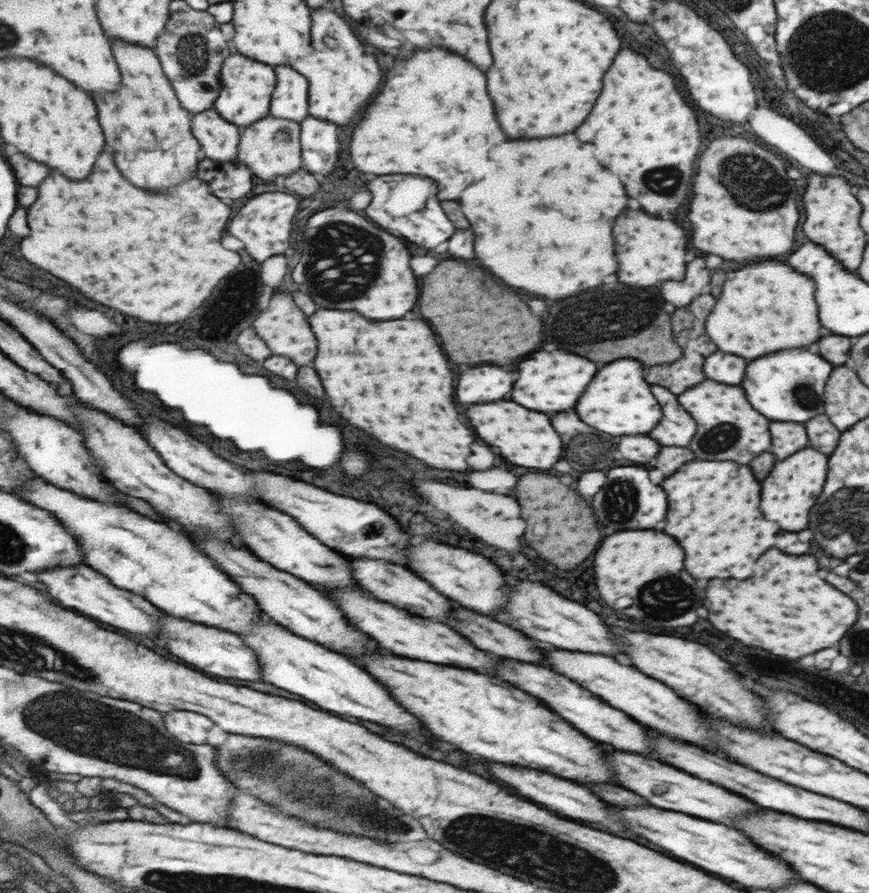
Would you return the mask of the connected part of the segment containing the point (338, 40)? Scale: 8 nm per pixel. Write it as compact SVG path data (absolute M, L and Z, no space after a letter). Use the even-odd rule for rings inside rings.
M325 8L315 10L315 54L307 56L303 62L293 62L293 68L297 72L303 72L303 76L311 82L311 116L329 120L337 126L351 124L355 116L361 114L361 110L369 104L369 100L375 96L373 90L381 84L381 70L379 64L371 54L365 52L365 46L353 36L351 26L345 18L337 16L335 12L329 12ZM327 40L333 42L333 48L329 48Z

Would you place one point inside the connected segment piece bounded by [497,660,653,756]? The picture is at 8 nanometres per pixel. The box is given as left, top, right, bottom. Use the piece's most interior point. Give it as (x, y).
(589, 713)

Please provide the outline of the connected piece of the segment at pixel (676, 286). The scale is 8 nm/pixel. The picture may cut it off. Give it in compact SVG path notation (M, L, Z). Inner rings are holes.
M701 258L687 264L687 280L681 282L663 282L663 300L671 302L675 308L687 306L701 290L709 284L709 272Z

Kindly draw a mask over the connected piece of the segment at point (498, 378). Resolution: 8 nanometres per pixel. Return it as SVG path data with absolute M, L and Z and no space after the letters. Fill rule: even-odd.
M479 366L459 376L459 402L481 404L495 400L509 400L515 372L505 372L495 366Z

